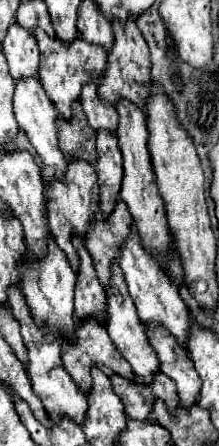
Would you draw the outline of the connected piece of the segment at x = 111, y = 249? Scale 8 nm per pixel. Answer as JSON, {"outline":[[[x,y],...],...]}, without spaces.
{"outline":[[[119,200],[111,218],[105,222],[93,220],[93,224],[87,232],[85,248],[89,250],[89,254],[95,262],[97,278],[105,290],[109,288],[109,282],[111,282],[111,262],[119,258],[121,246],[125,244],[127,236],[131,234],[131,228],[133,228],[133,216],[129,214],[127,204],[123,204]]]}

